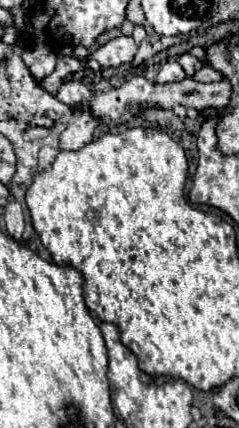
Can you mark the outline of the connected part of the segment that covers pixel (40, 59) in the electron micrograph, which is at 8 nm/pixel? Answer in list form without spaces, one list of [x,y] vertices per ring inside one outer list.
[[[43,42],[33,44],[23,52],[23,62],[27,64],[35,80],[43,80],[47,74],[51,74],[55,70],[55,60],[57,60],[55,52]]]

